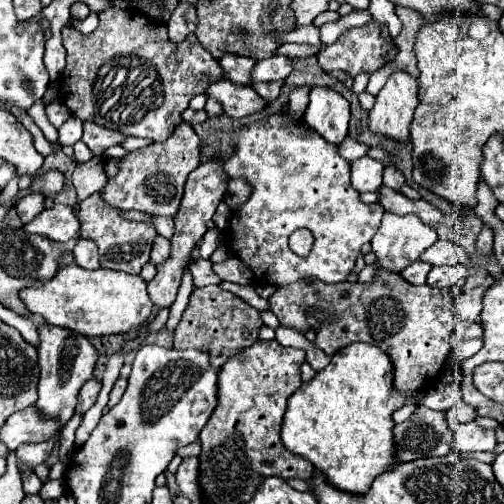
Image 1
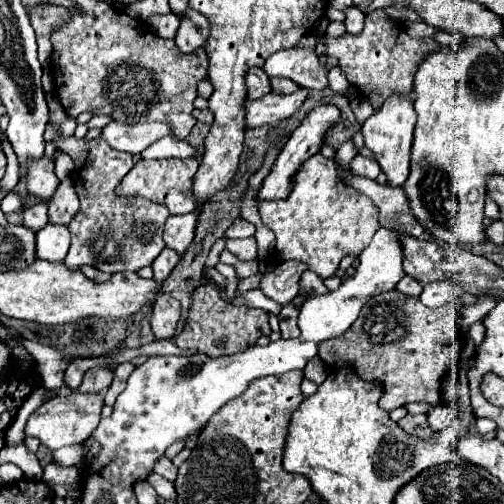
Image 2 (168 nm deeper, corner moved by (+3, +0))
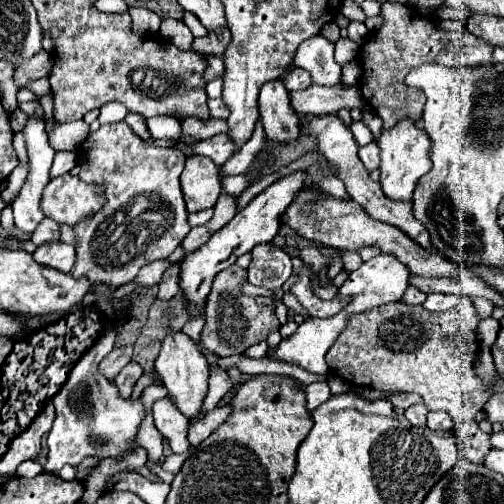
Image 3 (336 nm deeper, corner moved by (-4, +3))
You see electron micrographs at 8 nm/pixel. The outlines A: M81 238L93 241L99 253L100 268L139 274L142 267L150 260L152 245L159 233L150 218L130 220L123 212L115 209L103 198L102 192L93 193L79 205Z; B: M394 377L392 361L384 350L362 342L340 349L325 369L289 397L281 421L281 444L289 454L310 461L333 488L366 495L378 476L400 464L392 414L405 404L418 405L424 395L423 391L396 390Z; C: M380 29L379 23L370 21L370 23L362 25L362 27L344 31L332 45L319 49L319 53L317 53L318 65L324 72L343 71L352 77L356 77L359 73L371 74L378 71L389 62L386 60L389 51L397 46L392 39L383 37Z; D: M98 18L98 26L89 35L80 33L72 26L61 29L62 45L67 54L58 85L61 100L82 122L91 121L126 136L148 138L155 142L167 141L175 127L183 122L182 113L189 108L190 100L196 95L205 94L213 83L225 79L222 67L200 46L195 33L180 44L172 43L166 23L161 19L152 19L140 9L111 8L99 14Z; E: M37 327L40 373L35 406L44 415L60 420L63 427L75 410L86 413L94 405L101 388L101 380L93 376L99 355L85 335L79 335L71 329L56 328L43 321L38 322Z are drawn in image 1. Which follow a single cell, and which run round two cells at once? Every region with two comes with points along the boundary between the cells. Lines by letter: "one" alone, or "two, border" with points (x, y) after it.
A: one
B: one
C: one
D: one
E: two, border (93, 376), (81, 385), (76, 397), (76, 409)

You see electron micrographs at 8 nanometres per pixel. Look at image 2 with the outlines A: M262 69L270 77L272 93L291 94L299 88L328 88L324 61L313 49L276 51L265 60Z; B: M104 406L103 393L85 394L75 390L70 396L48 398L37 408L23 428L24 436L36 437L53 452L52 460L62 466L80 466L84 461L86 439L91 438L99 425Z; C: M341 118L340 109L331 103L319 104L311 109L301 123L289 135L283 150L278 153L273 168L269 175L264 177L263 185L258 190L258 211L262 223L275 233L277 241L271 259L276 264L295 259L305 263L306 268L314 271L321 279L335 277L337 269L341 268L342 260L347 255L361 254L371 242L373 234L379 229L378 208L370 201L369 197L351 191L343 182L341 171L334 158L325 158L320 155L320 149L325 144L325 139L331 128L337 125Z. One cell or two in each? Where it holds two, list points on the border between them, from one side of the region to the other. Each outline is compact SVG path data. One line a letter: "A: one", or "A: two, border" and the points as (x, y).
A: two, border (270, 78), (275, 76), (287, 77), (299, 87)
B: two, border (84, 442), (72, 442), (52, 451)
C: two, border (319, 154), (312, 154), (299, 167), (285, 197), (258, 202)

